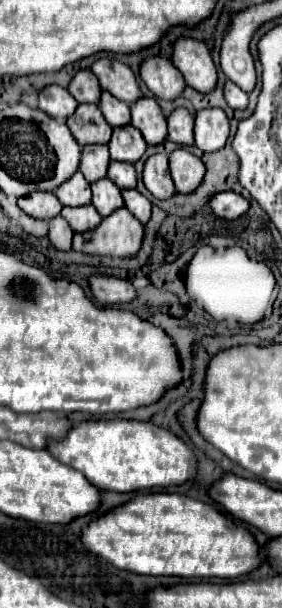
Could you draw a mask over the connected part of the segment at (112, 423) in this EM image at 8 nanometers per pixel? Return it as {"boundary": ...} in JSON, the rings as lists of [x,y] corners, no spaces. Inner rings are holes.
{"boundary":[[[101,419],[77,423],[61,443],[53,441],[53,445],[49,445],[49,453],[61,463],[81,471],[103,491],[133,493],[151,487],[183,485],[197,475],[195,453],[173,433],[143,421]]]}

